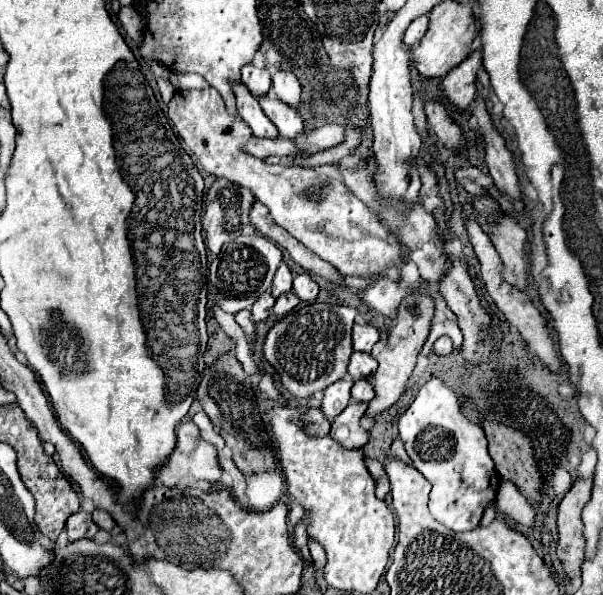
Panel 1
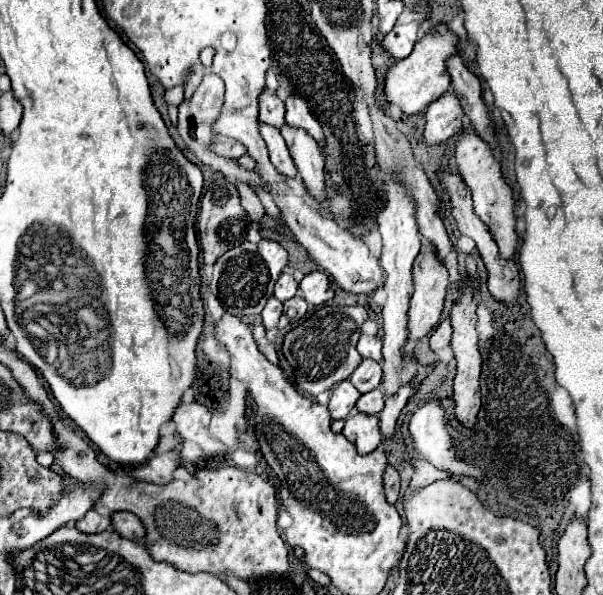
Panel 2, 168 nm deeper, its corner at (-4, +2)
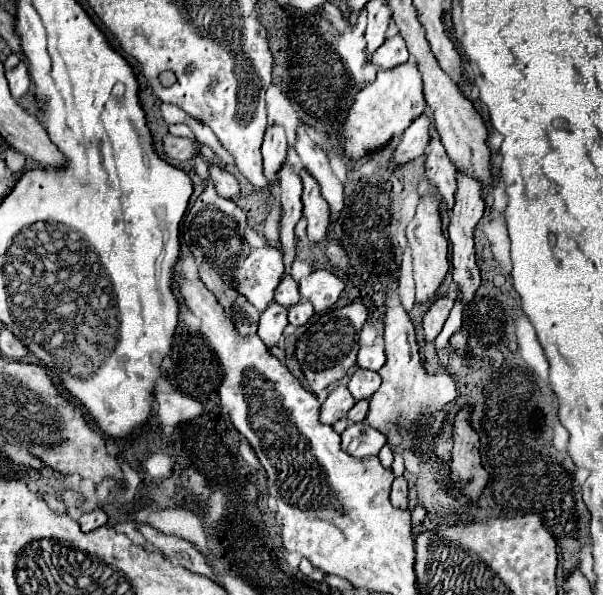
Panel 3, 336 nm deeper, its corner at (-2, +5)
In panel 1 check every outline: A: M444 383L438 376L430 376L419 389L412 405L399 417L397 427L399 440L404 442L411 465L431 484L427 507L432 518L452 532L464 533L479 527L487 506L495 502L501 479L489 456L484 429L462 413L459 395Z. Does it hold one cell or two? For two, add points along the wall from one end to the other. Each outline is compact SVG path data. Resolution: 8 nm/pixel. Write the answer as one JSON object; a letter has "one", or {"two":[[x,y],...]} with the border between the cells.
{"A":"one"}

